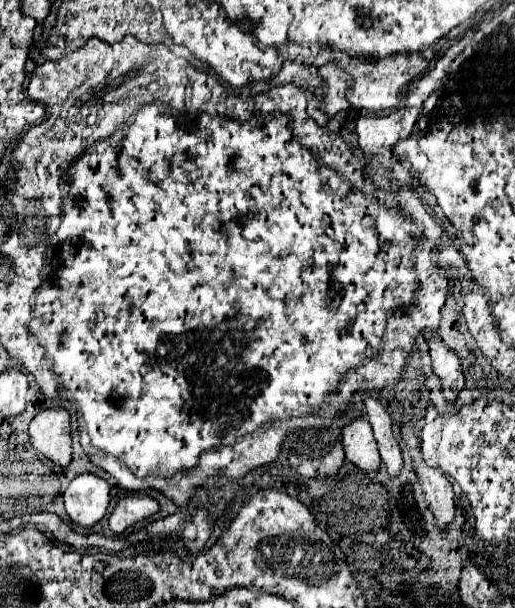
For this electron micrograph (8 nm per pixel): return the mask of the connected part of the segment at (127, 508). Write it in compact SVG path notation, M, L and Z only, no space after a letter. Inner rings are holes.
M129 493L127 497L123 497L115 511L109 517L109 529L115 535L121 535L125 529L133 527L135 523L149 519L151 515L155 515L159 511L159 505L153 497L149 497L147 493Z

